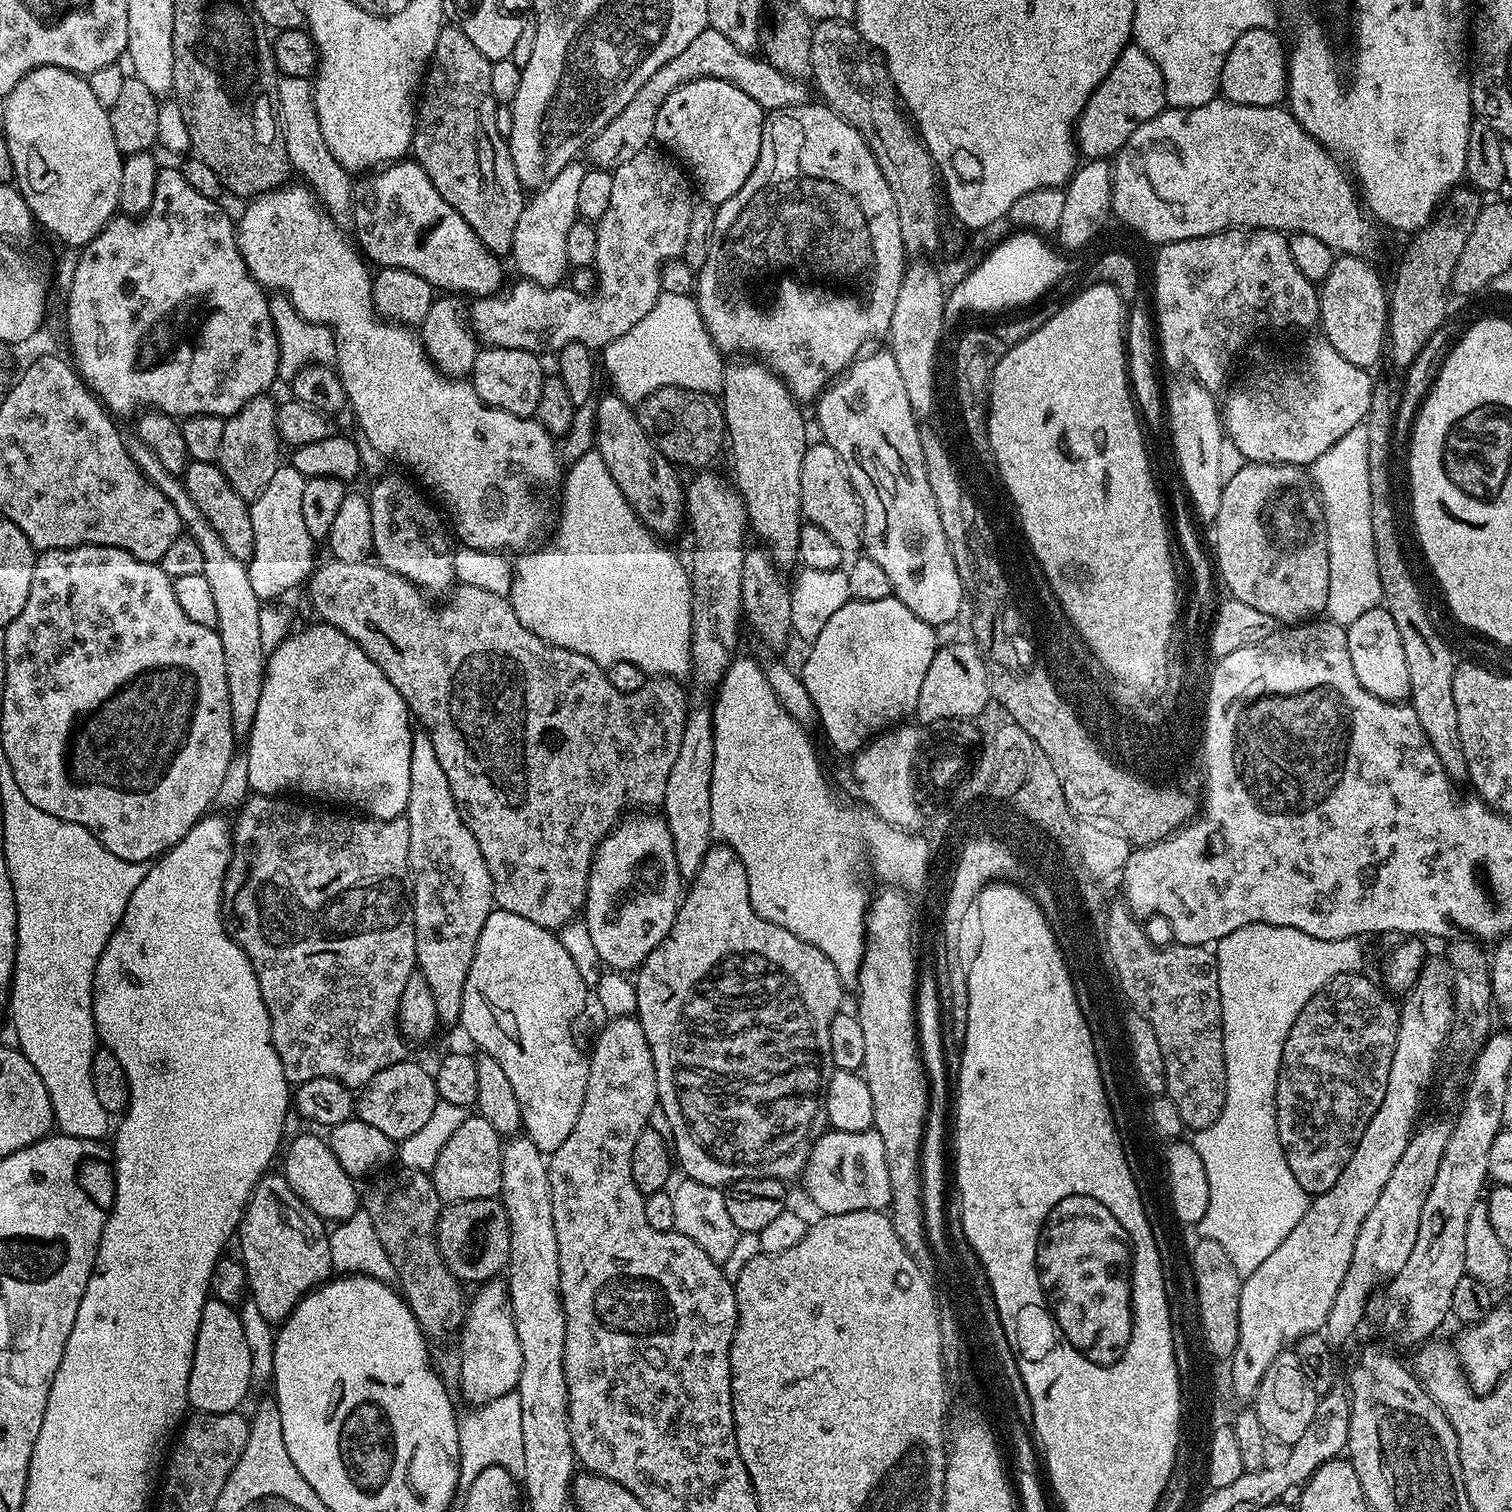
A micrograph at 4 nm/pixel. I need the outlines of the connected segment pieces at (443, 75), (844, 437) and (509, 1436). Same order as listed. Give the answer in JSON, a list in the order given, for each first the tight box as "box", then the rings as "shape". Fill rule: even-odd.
[{"box":[410,26,526,258],"shape":[[[446,26],[440,31],[438,34],[438,46],[434,46],[434,54],[432,55],[427,73],[422,81],[422,91],[418,96],[416,126],[412,129],[412,147],[410,152],[416,163],[422,166],[422,170],[426,170],[426,178],[430,178],[430,182],[434,182],[434,190],[438,190],[438,194],[442,194],[442,198],[446,198],[446,202],[450,202],[450,206],[454,206],[454,210],[458,210],[458,214],[462,214],[462,218],[470,226],[470,230],[474,230],[474,234],[478,234],[480,241],[484,243],[494,255],[504,258],[512,251],[514,226],[518,226],[518,217],[522,215],[522,210],[526,203],[526,189],[520,185],[520,179],[514,170],[514,162],[508,149],[507,139],[502,134],[498,134],[498,125],[494,122],[494,114],[496,113],[498,105],[494,98],[494,90],[490,90],[491,69],[492,61],[486,58],[486,54],[482,54],[482,50],[478,50],[478,46],[474,46],[474,42],[470,42],[470,38],[466,38],[466,34],[460,27]]]},{"box":[814,351,962,626],"shape":[[[891,351],[872,352],[861,355],[852,363],[843,376],[836,377],[825,388],[819,400],[815,401],[814,418],[822,422],[824,442],[838,450],[838,458],[846,462],[846,470],[860,495],[864,506],[864,543],[863,551],[890,578],[892,595],[922,618],[922,622],[937,626],[955,621],[961,615],[962,580],[958,566],[951,556],[951,548],[942,530],[938,505],[930,490],[923,461],[923,448],[919,427],[906,395],[902,374],[898,374],[898,362],[894,362]]]},{"box":[459,1391,526,1489],"shape":[[[516,1391],[507,1392],[506,1396],[508,1400],[494,1398],[459,1417],[461,1489],[468,1489],[470,1482],[474,1482],[486,1466],[500,1466],[517,1478],[523,1478],[526,1474],[526,1446],[522,1446],[522,1402]]]}]

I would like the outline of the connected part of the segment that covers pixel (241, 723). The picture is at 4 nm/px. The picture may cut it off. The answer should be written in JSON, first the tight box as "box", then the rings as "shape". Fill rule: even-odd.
{"box":[128,439,268,738],"shape":[[[133,439],[128,444],[128,452],[142,470],[144,477],[158,490],[162,490],[162,494],[166,494],[174,510],[178,510],[183,531],[192,536],[202,550],[203,573],[210,582],[210,590],[214,593],[214,602],[218,609],[215,629],[222,642],[222,658],[226,658],[226,690],[230,693],[232,733],[238,738],[246,738],[252,732],[254,714],[258,714],[258,702],[262,699],[264,685],[264,667],[268,664],[268,657],[262,650],[262,633],[258,627],[258,610],[262,601],[250,587],[247,563],[234,558],[234,554],[226,550],[214,526],[206,522],[206,514],[202,514],[202,510],[194,506],[194,498],[190,498],[190,494],[185,490],[183,479],[170,474],[166,466],[158,462],[158,457],[154,450],[150,450],[150,446],[146,446],[141,440]]]}

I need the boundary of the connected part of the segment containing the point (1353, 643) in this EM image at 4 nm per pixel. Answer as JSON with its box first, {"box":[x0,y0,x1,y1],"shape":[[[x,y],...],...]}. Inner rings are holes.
{"box":[1347,606,1410,702],"shape":[[[1377,606],[1366,610],[1362,618],[1354,618],[1354,622],[1347,625],[1348,645],[1350,646],[1350,663],[1354,665],[1354,675],[1358,682],[1370,694],[1383,700],[1404,702],[1410,697],[1410,670],[1406,670],[1406,650],[1402,650],[1402,638],[1398,638],[1398,626],[1394,626],[1394,618],[1390,618],[1387,608]]]}

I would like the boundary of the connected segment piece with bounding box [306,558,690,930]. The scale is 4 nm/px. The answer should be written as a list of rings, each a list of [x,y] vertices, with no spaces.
[[[328,558],[323,564],[324,561],[313,571],[306,584],[308,596],[320,615],[317,617],[323,623],[342,630],[346,638],[362,646],[362,650],[372,659],[374,666],[378,666],[378,670],[382,670],[382,674],[390,678],[394,690],[402,694],[409,713],[415,721],[417,718],[420,722],[419,727],[427,732],[430,742],[434,742],[438,762],[446,774],[446,782],[450,782],[450,794],[454,794],[454,802],[460,808],[460,815],[464,817],[466,826],[474,834],[478,850],[482,850],[486,870],[490,870],[495,907],[510,910],[510,914],[530,918],[530,922],[553,930],[559,930],[564,924],[577,919],[578,913],[583,909],[584,899],[588,897],[588,875],[592,856],[601,840],[621,823],[625,815],[623,812],[627,808],[652,810],[655,809],[652,808],[655,804],[657,807],[664,803],[666,782],[669,781],[670,770],[678,759],[678,749],[682,746],[682,730],[686,726],[690,707],[690,701],[676,685],[679,683],[672,678],[652,678],[645,682],[642,690],[622,694],[622,690],[614,690],[614,686],[610,686],[607,671],[594,663],[589,656],[574,654],[574,650],[554,646],[538,638],[538,634],[526,630],[526,626],[518,622],[518,614],[514,614],[514,606],[508,596],[499,596],[482,590],[481,587],[460,584],[447,597],[449,600],[441,608],[435,608],[421,589],[406,578],[386,570],[378,562],[342,562]]]

